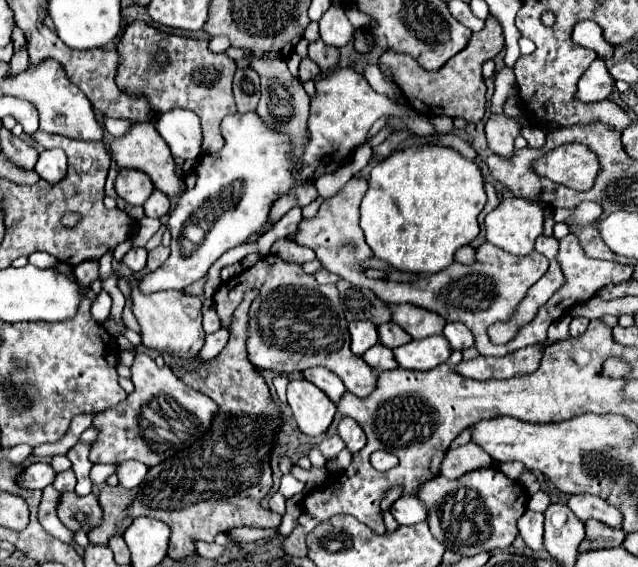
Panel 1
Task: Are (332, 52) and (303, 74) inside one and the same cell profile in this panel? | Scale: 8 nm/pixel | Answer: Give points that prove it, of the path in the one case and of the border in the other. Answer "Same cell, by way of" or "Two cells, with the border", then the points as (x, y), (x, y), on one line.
Two cells, with the border (308, 57), (312, 61), (314, 61), (316, 65), (318, 65), (321, 74)

